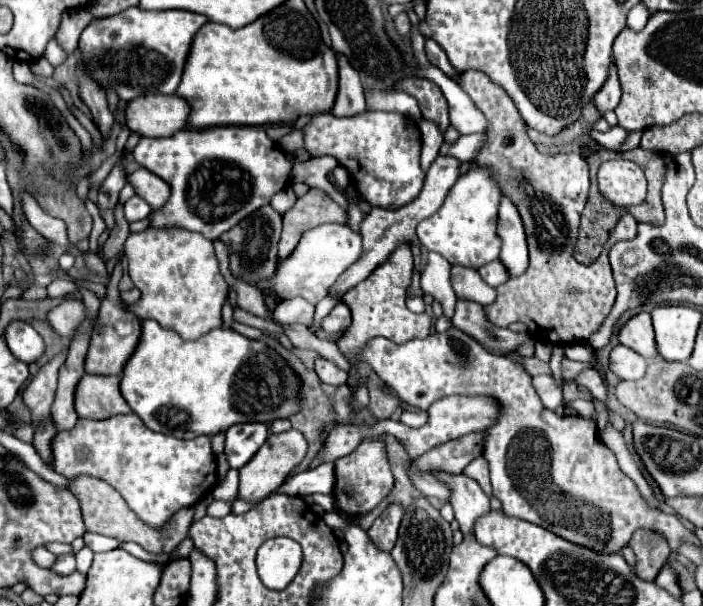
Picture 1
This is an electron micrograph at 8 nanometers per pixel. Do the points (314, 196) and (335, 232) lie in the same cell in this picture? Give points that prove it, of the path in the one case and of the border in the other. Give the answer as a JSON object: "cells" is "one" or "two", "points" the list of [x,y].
{"cells":"two","points":[[279,261],[287,259],[295,250],[302,236],[312,228],[334,222],[348,223]]}

